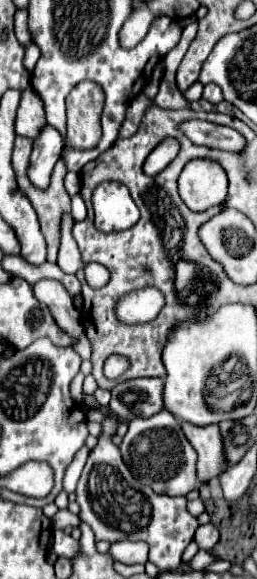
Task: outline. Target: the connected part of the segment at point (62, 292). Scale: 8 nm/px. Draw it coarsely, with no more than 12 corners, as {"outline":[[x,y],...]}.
{"outline":[[41,279],[35,297],[49,307],[73,349],[91,359],[91,341],[63,283]]}

